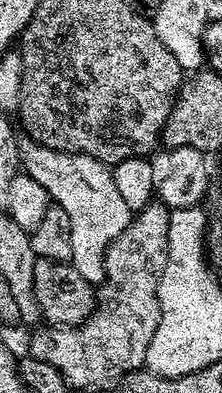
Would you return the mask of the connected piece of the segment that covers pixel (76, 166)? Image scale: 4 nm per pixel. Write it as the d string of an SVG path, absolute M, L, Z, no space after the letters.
M32 138L22 139L19 151L20 167L47 190L50 201L56 207L67 210L67 218L71 222L69 260L73 268L79 270L79 274L83 274L90 284L104 284L107 250L111 242L115 242L115 238L127 230L131 219L127 202L123 202L115 187L112 167L82 152L55 152Z

